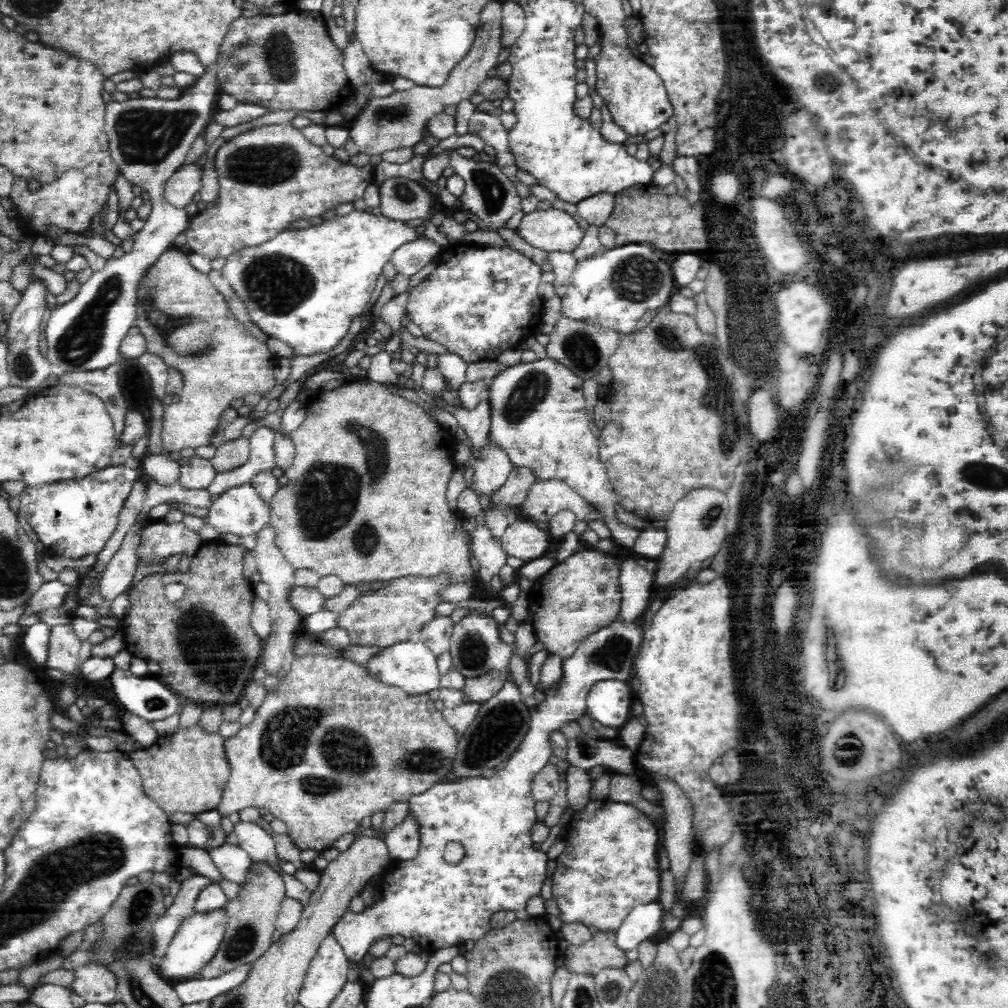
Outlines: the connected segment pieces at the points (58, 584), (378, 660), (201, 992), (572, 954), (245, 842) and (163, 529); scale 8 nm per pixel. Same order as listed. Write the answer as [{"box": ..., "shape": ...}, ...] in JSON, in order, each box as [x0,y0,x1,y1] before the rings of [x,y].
[{"box":[27,579,79,614],"shape":[[[59,579],[46,581],[27,601],[27,614],[38,613],[46,608],[60,608],[64,598],[72,592],[78,592],[79,583],[76,585],[64,584]]]},{"box":[366,641,441,696],"shape":[[[407,641],[381,650],[366,667],[372,675],[376,675],[388,685],[402,688],[408,695],[418,696],[440,688],[441,675],[436,659],[438,657],[422,641]]]},{"box":[173,960,256,1005],"shape":[[[252,960],[252,962],[238,964],[234,969],[222,972],[220,976],[204,979],[196,978],[176,983],[173,987],[184,1005],[210,1000],[217,994],[230,992],[233,988],[244,984],[256,961]]]},{"box":[563,928,628,975],"shape":[[[598,928],[584,944],[567,944],[563,957],[564,964],[570,972],[591,972],[594,975],[602,968],[623,968],[628,964],[626,951],[618,947],[617,928],[604,928],[604,930]]]},{"box":[234,822,276,860],"shape":[[[255,822],[236,823],[234,832],[237,834],[238,845],[249,855],[251,860],[272,860],[276,858],[275,840],[264,828]]]},{"box":[137,522,204,562],"shape":[[[152,522],[142,531],[141,540],[143,547],[137,550],[139,560],[155,562],[176,554],[194,556],[204,543],[196,531],[182,522],[169,525]]]}]

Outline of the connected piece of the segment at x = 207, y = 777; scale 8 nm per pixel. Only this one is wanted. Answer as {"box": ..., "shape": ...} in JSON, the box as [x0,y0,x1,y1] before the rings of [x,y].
{"box":[126,721,231,815],"shape":[[[198,721],[188,728],[178,726],[171,734],[156,738],[150,747],[126,754],[138,769],[144,792],[168,815],[176,811],[197,815],[220,806],[223,790],[231,773],[226,740],[218,730],[206,730]]]}

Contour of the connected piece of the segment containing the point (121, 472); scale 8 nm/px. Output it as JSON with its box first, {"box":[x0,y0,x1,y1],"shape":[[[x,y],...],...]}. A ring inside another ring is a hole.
{"box":[19,465,142,560],"shape":[[[110,465],[80,480],[60,481],[38,489],[26,487],[19,494],[19,509],[49,553],[80,560],[102,550],[118,526],[126,499],[142,477],[139,468]]]}

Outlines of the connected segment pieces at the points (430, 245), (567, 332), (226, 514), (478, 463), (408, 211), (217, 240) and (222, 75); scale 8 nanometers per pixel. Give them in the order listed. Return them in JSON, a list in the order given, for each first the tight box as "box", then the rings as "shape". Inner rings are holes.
[{"box":[392,239,442,278],"shape":[[[418,239],[410,244],[401,246],[392,255],[392,264],[397,274],[412,278],[420,270],[424,270],[435,256],[442,252],[439,246],[430,239]]]},{"box":[545,312,624,380],"shape":[[[560,312],[554,329],[548,336],[549,343],[545,346],[547,356],[556,359],[572,370],[576,376],[586,380],[595,378],[600,370],[607,366],[609,358],[618,350],[620,339],[624,334],[602,326],[597,320],[587,317],[570,318]]]},{"box":[206,483,269,538],"shape":[[[248,483],[221,494],[220,498],[209,506],[209,513],[206,517],[219,534],[236,534],[240,538],[246,538],[255,535],[266,524],[269,514],[268,507],[262,504],[262,500]]]},{"box":[470,434,515,494],"shape":[[[491,434],[486,438],[486,444],[480,449],[480,452],[481,457],[470,462],[476,467],[475,490],[494,494],[501,486],[504,486],[515,464],[505,446],[500,446],[495,440],[492,440]]]},{"box":[380,178,438,222],"shape":[[[390,178],[380,185],[382,215],[400,222],[426,218],[438,207],[436,197],[408,178]]]},{"box":[184,122,376,259],"shape":[[[291,122],[260,126],[238,134],[225,142],[215,157],[220,193],[214,204],[189,219],[188,228],[184,232],[185,246],[190,252],[202,254],[210,259],[226,259],[238,248],[258,246],[269,238],[274,238],[299,218],[320,217],[324,212],[336,209],[340,204],[363,199],[369,186],[374,185],[376,174],[376,167],[372,164],[354,166],[328,157],[320,147],[311,144],[302,135],[301,130],[294,128]]]},{"box":[217,9,353,110],"shape":[[[283,9],[271,14],[256,13],[250,17],[237,18],[230,26],[217,56],[217,79],[220,93],[237,98],[237,102],[261,104],[273,110],[338,109],[353,96],[352,86],[343,67],[343,50],[336,46],[322,13],[308,11],[285,12]]]}]

